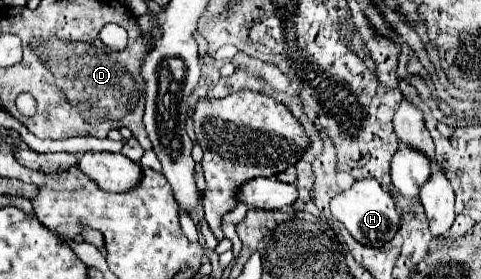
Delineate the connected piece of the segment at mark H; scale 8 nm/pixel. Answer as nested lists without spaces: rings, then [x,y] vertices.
[[[376,179],[356,181],[350,189],[346,189],[330,201],[330,211],[340,223],[344,223],[344,227],[352,233],[354,239],[368,247],[382,247],[396,235],[400,227],[400,209],[394,197],[388,191],[384,191]]]

